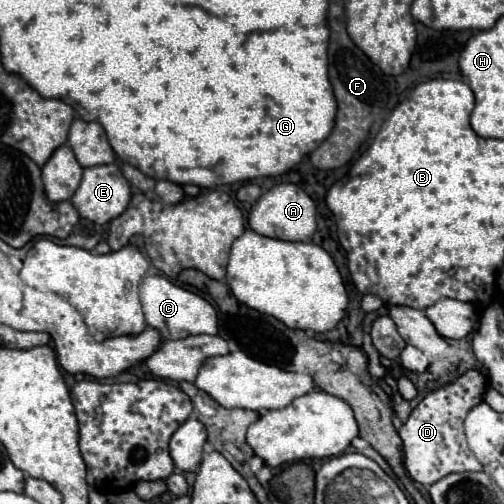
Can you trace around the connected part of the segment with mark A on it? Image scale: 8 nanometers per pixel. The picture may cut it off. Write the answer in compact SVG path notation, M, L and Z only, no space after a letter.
M280 184L280 186L270 188L264 196L258 198L258 202L254 204L248 216L248 224L254 232L268 238L304 242L304 240L310 240L316 230L316 204L296 184Z

